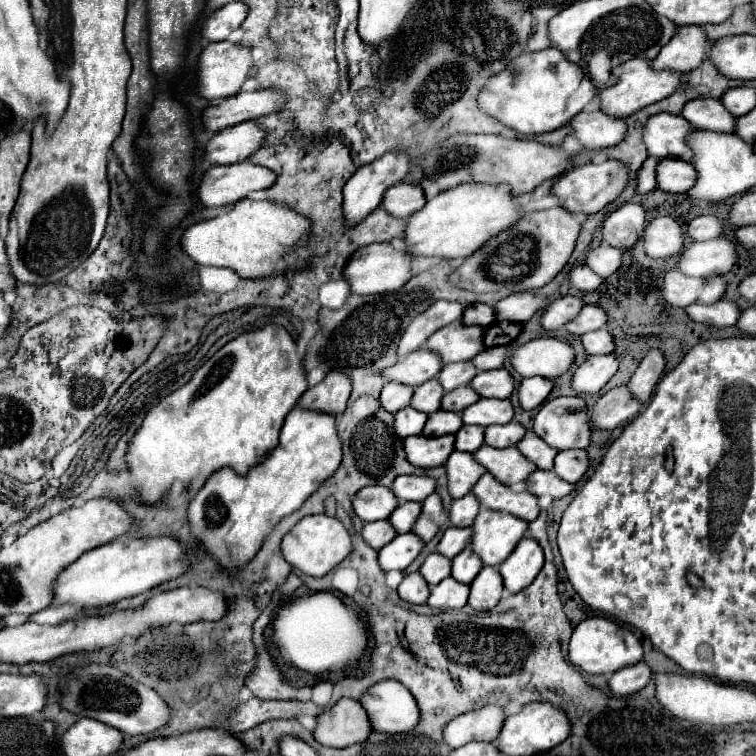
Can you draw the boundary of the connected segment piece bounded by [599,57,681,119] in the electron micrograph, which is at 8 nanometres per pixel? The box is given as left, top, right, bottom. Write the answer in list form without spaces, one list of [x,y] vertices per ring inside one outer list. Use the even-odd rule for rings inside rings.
[[[639,57],[613,69],[613,77],[617,79],[617,83],[599,91],[599,101],[601,101],[601,111],[611,115],[611,117],[617,117],[617,119],[625,119],[629,115],[633,115],[635,111],[639,111],[639,109],[643,109],[655,101],[661,101],[663,97],[669,97],[681,85],[679,73],[653,71],[649,67],[649,61],[639,59]]]

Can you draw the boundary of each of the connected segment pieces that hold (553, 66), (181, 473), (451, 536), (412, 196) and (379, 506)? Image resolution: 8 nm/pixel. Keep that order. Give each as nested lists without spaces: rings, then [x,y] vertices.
[[[549,47],[537,53],[521,53],[521,57],[513,59],[501,73],[495,73],[485,83],[485,89],[481,89],[479,93],[479,107],[489,117],[501,121],[503,125],[511,127],[521,135],[539,135],[567,125],[577,113],[583,111],[583,107],[595,97],[595,93],[595,85],[589,81],[589,77],[585,77],[577,65],[567,61],[567,57],[563,57],[561,51]]]
[[[265,325],[263,329],[243,333],[229,341],[195,371],[189,383],[151,407],[137,433],[131,437],[125,461],[139,499],[145,505],[155,505],[169,493],[175,481],[189,487],[197,477],[207,481],[209,475],[223,467],[231,467],[235,473],[247,475],[251,467],[259,465],[277,447],[281,425],[305,389],[307,381],[297,355],[297,345],[283,327]]]
[[[449,527],[437,545],[437,553],[441,553],[447,559],[453,559],[457,553],[461,553],[471,543],[471,533],[473,533],[473,529],[469,529],[469,527],[467,529]]]
[[[397,183],[391,189],[385,191],[381,207],[399,219],[407,219],[415,211],[419,211],[425,205],[425,195],[421,187],[417,185],[407,185],[407,183]]]
[[[365,487],[353,499],[353,511],[363,523],[389,519],[397,505],[399,501],[389,487]]]

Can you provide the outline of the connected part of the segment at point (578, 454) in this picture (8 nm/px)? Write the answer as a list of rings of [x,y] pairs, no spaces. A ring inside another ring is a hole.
[[[569,449],[569,451],[561,451],[555,457],[555,473],[569,481],[569,483],[577,483],[585,471],[589,467],[589,459],[587,459],[587,451],[581,449]]]

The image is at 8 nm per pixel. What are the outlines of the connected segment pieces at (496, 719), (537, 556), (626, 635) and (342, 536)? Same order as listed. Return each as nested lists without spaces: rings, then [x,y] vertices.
[[[485,705],[477,711],[455,717],[445,725],[443,739],[451,749],[467,745],[471,741],[495,741],[501,731],[505,713],[497,705]]]
[[[525,537],[517,543],[513,553],[499,565],[503,577],[503,587],[509,593],[519,593],[533,583],[537,573],[543,567],[543,549],[531,537]]]
[[[591,617],[581,621],[575,627],[569,643],[569,661],[591,675],[613,675],[617,669],[635,665],[641,659],[643,647],[639,639],[627,627],[621,627],[607,617]]]
[[[307,515],[283,537],[281,553],[291,567],[311,577],[323,577],[351,553],[351,535],[343,527],[343,523],[335,517]]]

